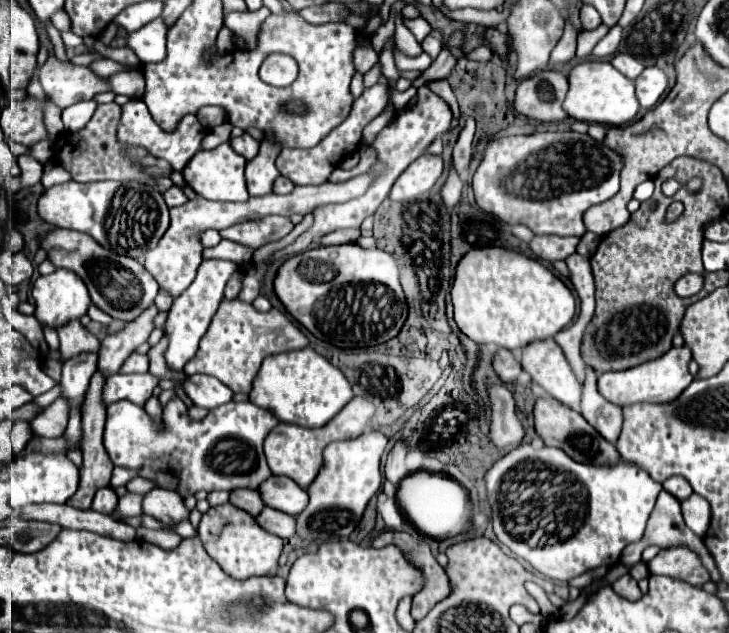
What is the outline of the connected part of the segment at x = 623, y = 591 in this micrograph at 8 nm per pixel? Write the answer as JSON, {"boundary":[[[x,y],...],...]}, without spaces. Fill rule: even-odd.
{"boundary":[[[624,575],[620,577],[618,581],[614,581],[614,591],[626,599],[640,599],[642,593],[640,593],[640,587],[638,587],[638,581],[632,579],[630,575]]]}

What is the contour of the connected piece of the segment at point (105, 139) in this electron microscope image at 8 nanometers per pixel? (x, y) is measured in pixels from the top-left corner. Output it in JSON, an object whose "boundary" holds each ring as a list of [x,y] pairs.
{"boundary":[[[106,103],[98,105],[92,119],[80,129],[80,131],[66,131],[62,133],[54,147],[52,147],[52,161],[62,165],[70,175],[72,181],[88,183],[88,181],[102,181],[102,179],[118,179],[118,181],[154,181],[158,177],[152,177],[144,171],[140,165],[140,159],[148,155],[148,151],[140,145],[126,145],[120,143],[116,137],[116,129],[120,123],[122,107],[118,103]]]}

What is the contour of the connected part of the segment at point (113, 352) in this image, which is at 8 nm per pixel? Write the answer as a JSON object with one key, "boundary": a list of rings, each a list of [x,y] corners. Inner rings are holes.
{"boundary":[[[150,305],[150,309],[146,309],[134,321],[126,323],[124,329],[108,335],[102,341],[102,347],[100,347],[98,369],[104,371],[106,375],[118,373],[118,369],[126,361],[126,357],[132,351],[136,351],[148,339],[148,335],[152,333],[156,315],[158,315],[158,307]]]}

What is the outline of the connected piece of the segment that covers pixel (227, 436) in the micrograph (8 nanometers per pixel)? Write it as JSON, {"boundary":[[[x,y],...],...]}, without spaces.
{"boundary":[[[174,397],[168,401],[162,409],[162,423],[156,425],[152,417],[146,413],[144,407],[132,403],[132,401],[114,401],[108,405],[108,419],[106,419],[106,431],[104,431],[104,447],[112,459],[114,465],[134,469],[140,473],[140,477],[150,479],[156,487],[176,491],[180,497],[194,495],[198,491],[232,491],[238,487],[258,489],[266,477],[270,477],[270,469],[266,465],[266,457],[262,451],[262,443],[266,435],[278,425],[278,419],[250,401],[246,403],[226,403],[220,405],[216,411],[210,411],[202,421],[194,421],[188,417],[188,409],[180,397]]]}

